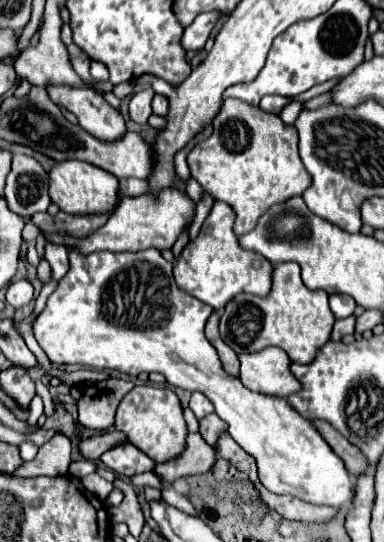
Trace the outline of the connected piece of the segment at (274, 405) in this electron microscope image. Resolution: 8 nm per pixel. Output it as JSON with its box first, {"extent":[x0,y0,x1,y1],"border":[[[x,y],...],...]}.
{"extent":[33,249,353,507],"border":[[[147,249],[147,251],[135,251],[135,253],[113,253],[113,251],[101,251],[101,253],[91,253],[91,255],[81,255],[77,251],[69,253],[69,261],[71,261],[71,269],[69,273],[59,281],[57,289],[49,295],[47,299],[47,305],[45,309],[37,315],[35,323],[33,323],[33,333],[35,333],[35,339],[39,343],[39,347],[45,351],[47,359],[55,365],[85,365],[85,367],[93,367],[93,369],[117,369],[121,373],[127,373],[127,375],[133,375],[137,377],[139,373],[161,373],[165,377],[165,381],[169,385],[175,385],[179,389],[185,389],[185,391],[199,391],[203,393],[215,407],[215,413],[227,423],[229,427],[229,435],[251,455],[255,457],[257,461],[257,467],[259,467],[259,479],[261,483],[273,491],[273,493],[291,493],[307,503],[313,503],[313,505],[329,505],[329,507],[347,507],[353,499],[353,477],[347,473],[343,461],[331,451],[331,447],[323,441],[323,437],[313,429],[313,423],[307,421],[305,417],[301,417],[295,409],[291,409],[291,405],[287,405],[285,399],[281,397],[271,397],[271,395],[261,395],[261,393],[255,393],[247,387],[243,387],[243,383],[237,379],[237,377],[231,377],[229,373],[223,371],[221,367],[221,361],[219,361],[219,355],[215,351],[215,347],[207,341],[203,329],[205,329],[205,323],[209,319],[209,315],[213,313],[213,309],[205,303],[201,303],[199,299],[191,297],[189,293],[183,293],[183,289],[177,287],[175,279],[173,279],[173,263],[165,261],[161,257],[161,253],[157,249]]]}

